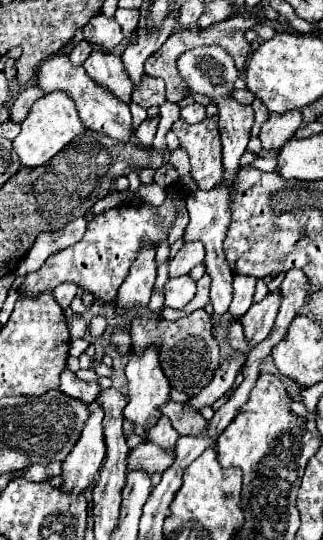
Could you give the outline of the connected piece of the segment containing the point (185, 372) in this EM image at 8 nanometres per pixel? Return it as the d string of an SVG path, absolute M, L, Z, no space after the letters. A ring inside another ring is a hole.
M203 309L193 311L187 317L177 321L153 319L153 317L135 317L131 319L131 337L135 353L141 353L149 343L161 345L161 367L173 389L185 391L189 395L199 393L213 379L215 369L219 367L219 347L211 335L211 315ZM197 317L197 327L195 327Z

